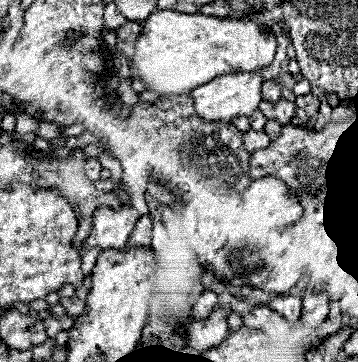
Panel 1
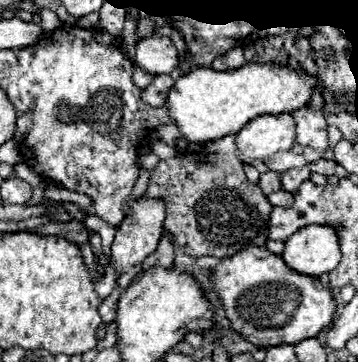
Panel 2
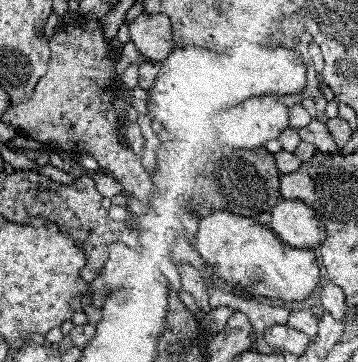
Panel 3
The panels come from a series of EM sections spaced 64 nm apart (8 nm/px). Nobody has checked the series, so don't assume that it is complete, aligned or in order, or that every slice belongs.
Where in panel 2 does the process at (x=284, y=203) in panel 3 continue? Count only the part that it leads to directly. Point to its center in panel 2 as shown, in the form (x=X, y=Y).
(x=314, y=251)

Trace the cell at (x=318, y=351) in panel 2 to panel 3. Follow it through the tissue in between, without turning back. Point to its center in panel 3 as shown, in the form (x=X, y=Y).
(x=304, y=320)

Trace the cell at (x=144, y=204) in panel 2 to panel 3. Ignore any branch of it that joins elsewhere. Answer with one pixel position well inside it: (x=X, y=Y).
(x=123, y=272)

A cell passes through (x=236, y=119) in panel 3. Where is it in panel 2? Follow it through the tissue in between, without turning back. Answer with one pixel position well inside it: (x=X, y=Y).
(x=264, y=136)

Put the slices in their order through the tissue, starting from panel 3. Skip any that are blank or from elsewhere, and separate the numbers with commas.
3, 1, 2

